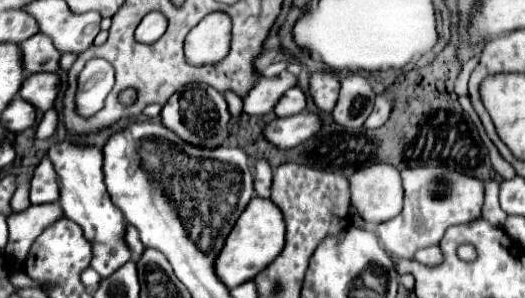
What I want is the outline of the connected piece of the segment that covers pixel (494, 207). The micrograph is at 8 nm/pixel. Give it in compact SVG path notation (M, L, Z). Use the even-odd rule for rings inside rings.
M498 181L494 183L486 183L486 201L484 201L484 209L482 209L482 215L488 223L496 225L496 227L502 227L502 223L506 221L506 213L500 209L500 203L498 203Z

